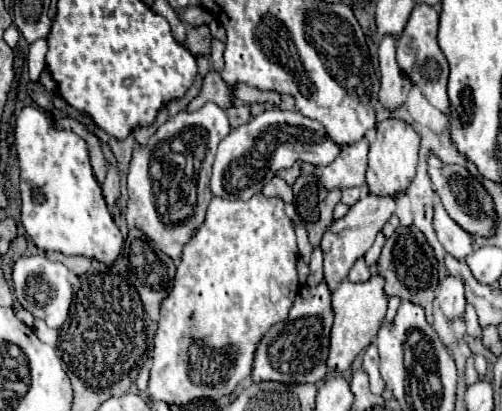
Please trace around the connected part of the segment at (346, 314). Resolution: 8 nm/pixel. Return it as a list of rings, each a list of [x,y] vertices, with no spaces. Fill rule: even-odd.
[[[379,273],[371,275],[369,281],[363,283],[351,283],[345,279],[337,291],[333,291],[333,311],[335,311],[335,323],[331,329],[331,351],[327,365],[331,371],[343,373],[351,367],[353,359],[375,341],[377,329],[385,319],[387,313],[387,293],[385,293],[385,281]]]

